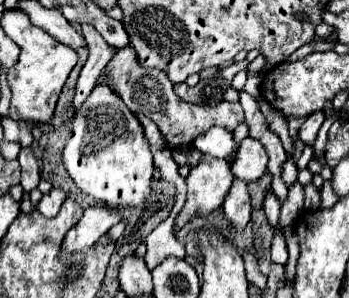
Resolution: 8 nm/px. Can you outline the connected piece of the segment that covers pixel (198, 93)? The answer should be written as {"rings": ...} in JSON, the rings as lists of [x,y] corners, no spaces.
{"rings":[[[247,61],[233,63],[225,69],[221,69],[213,79],[199,81],[195,87],[189,87],[187,83],[179,83],[179,85],[175,85],[175,93],[181,99],[197,103],[197,105],[217,105],[219,101],[223,101],[225,89],[229,89],[235,73],[239,73],[241,69],[247,69]]]}

